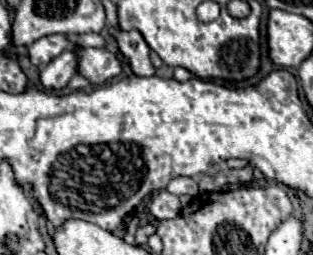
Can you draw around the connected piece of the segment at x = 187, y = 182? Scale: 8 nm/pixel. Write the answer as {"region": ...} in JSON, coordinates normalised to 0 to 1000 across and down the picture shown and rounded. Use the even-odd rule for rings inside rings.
{"region":[[[565,690],[534,722],[534,745],[559,769],[572,761],[604,761],[604,769],[629,769],[636,737],[629,737],[629,698],[591,698],[591,690]]]}

